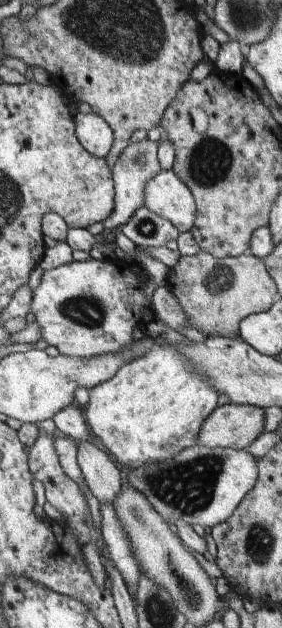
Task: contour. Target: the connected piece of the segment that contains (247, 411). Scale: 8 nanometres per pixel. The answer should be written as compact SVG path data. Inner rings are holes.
M216 406L203 423L198 444L244 450L264 431L264 420L264 408L260 406Z

